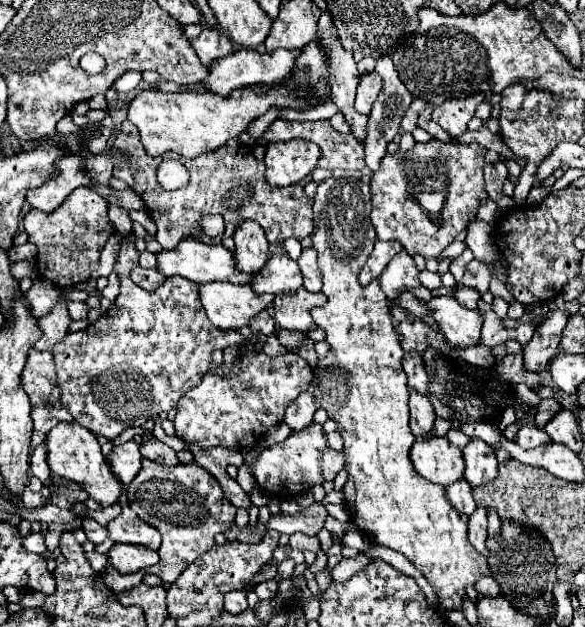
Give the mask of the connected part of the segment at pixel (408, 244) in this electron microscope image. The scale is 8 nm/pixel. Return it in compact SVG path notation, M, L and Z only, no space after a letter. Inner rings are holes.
M431 139L427 145L413 147L409 153L387 153L381 161L379 171L371 177L371 221L377 229L377 237L381 241L399 241L409 255L423 255L423 257L437 257L477 215L477 209L481 203L487 201L487 191L483 185L483 161L485 161L487 149L479 143L471 145L447 145L437 139ZM409 157L417 165L419 163L441 163L447 167L447 195L445 205L437 215L425 213L419 203L415 201L415 195L411 189L415 185L421 185L419 181L413 181L405 175L401 167L401 159Z

